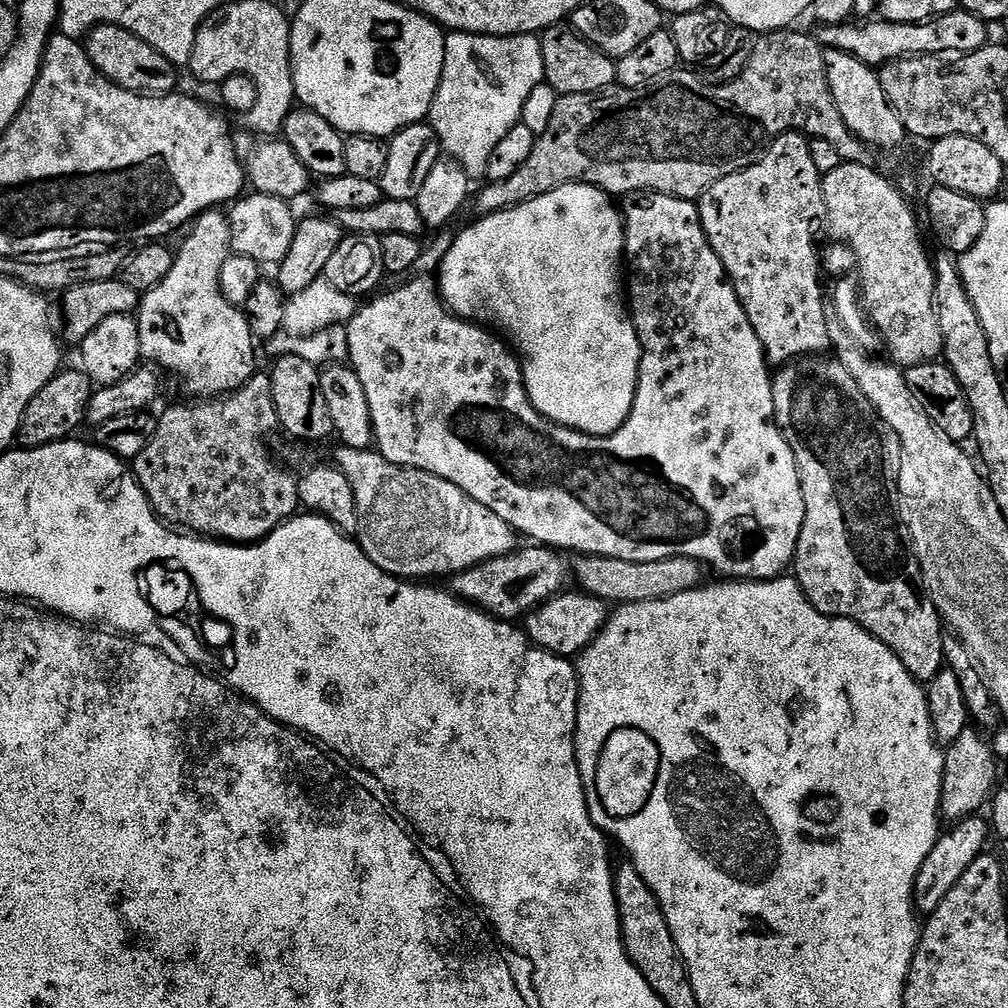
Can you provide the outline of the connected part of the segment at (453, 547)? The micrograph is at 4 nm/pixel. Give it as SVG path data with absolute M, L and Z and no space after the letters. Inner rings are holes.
M337 447L334 463L346 474L354 490L354 502L358 506L358 543L368 555L370 562L382 571L401 578L424 578L420 576L445 576L478 566L484 560L507 556L518 548L517 533L494 510L482 506L470 498L454 482L446 482L429 472L417 468L403 468L391 464L386 457L367 448Z

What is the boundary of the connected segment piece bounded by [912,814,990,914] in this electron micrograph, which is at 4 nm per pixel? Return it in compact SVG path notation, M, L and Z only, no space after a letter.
M983 815L968 816L964 820L957 820L951 825L949 830L941 831L934 850L926 854L926 862L922 862L922 870L918 870L916 885L912 891L912 900L916 903L916 911L920 914L930 914L942 906L942 898L954 890L958 878L966 874L966 869L970 862L974 862L979 856L985 855L984 848L990 844L990 824L987 819L983 820Z

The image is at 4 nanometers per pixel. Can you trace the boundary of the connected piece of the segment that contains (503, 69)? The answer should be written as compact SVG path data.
M449 31L444 38L446 58L442 66L442 78L434 94L430 123L438 134L438 142L445 157L456 160L470 178L487 177L490 154L494 146L506 138L506 133L520 123L522 106L534 91L534 86L544 83L544 63L540 36L475 36L472 32Z

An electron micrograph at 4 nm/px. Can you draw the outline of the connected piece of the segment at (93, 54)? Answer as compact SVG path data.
M98 24L86 36L86 47L90 62L112 84L131 92L150 96L167 96L175 93L177 65L170 63L154 46L138 38L130 30L117 24Z

